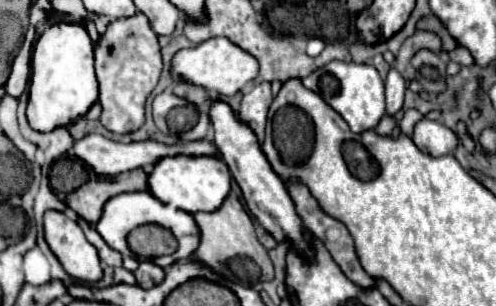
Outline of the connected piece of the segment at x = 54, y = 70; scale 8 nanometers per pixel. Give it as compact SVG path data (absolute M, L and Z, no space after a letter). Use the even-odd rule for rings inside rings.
M54 23L48 27L34 45L30 71L30 93L28 93L28 121L36 131L52 131L54 127L66 127L68 123L82 117L98 99L98 81L94 75L94 53L92 41L84 25L78 23Z

